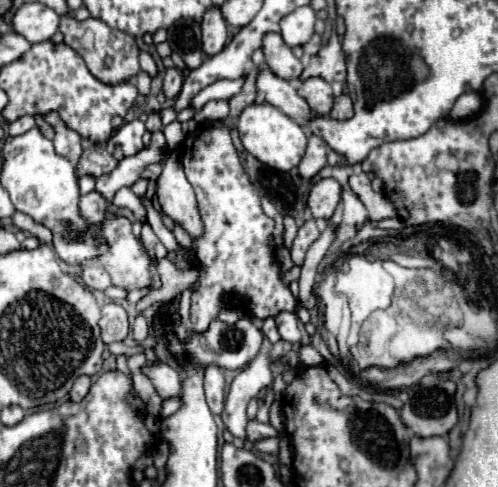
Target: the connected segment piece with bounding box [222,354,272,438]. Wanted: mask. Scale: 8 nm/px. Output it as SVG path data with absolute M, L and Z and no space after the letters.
M260 354L256 356L232 382L224 410L222 410L222 422L224 426L236 436L246 438L246 406L250 398L258 396L266 386L270 386L272 374L270 374L270 358Z

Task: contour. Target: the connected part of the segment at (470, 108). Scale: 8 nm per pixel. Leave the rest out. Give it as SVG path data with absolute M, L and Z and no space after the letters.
M466 92L464 96L460 96L460 100L456 100L450 118L452 120L462 120L472 116L474 112L480 112L482 108L482 96L478 92Z

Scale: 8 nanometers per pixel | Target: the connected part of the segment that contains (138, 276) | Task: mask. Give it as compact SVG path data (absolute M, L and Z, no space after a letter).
M124 216L104 218L104 222L100 224L96 236L108 244L108 250L104 254L100 254L96 260L110 274L114 286L124 288L124 290L150 288L150 284L152 284L152 272L150 272L152 258L148 256L142 240L132 232L132 222L128 218L124 218Z

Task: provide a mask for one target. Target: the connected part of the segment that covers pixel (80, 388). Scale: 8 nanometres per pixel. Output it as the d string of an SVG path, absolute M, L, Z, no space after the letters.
M80 376L80 378L74 382L72 390L70 390L70 400L72 400L72 402L80 402L80 400L88 394L90 384L92 384L92 380L90 380L88 376Z

